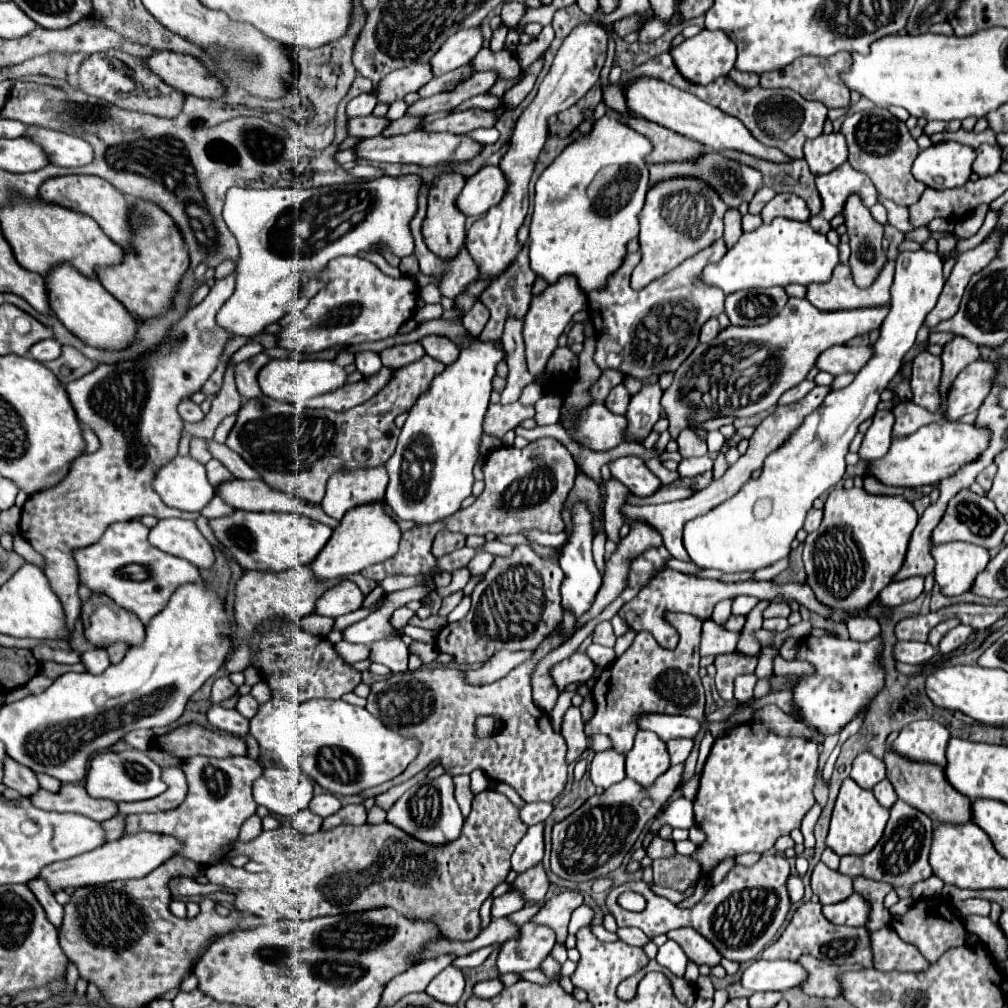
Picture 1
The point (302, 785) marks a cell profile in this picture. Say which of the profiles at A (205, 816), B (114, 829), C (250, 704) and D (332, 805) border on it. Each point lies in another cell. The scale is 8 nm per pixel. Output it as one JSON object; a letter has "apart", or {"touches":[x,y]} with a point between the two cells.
{"A":{"touches":[251,788]},"B":"apart","C":"apart","D":{"touches":[311,799]}}

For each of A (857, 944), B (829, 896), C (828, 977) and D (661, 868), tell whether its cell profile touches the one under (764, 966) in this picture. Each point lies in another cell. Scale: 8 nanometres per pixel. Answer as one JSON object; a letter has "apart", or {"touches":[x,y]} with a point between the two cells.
{"A":{"touches":[776,959]},"B":"apart","C":{"touches":[804,970]},"D":"apart"}

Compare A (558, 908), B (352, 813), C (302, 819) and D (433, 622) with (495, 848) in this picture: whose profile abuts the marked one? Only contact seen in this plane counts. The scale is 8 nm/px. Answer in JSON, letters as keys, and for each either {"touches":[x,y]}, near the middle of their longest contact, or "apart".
{"A":"apart","B":{"touches":[343,823]},"C":{"touches":[303,832]},"D":"apart"}

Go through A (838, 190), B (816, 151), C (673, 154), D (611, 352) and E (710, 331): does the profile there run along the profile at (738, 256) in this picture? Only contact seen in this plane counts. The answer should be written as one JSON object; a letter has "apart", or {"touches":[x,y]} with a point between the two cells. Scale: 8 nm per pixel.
{"A":{"touches":[815,229]},"B":"apart","C":"apart","D":{"touches":[708,283]},"E":"apart"}

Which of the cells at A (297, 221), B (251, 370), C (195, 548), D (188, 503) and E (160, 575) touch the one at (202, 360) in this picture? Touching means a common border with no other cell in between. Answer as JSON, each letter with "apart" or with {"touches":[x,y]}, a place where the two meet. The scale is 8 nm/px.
{"A":{"touches":[223,304]},"B":"apart","C":{"touches":[178,518]},"D":{"touches":[160,495]},"E":{"touches":[95,542]}}

